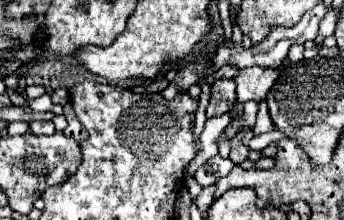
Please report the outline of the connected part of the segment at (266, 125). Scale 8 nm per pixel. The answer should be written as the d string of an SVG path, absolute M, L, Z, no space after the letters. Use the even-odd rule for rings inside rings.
M259 103L259 109L256 116L255 127L253 127L253 133L259 135L259 133L267 133L267 131L273 131L273 125L269 121L269 113L267 113L267 105L265 103Z

